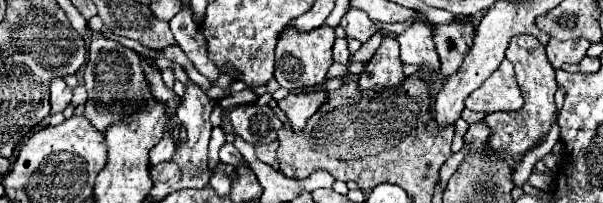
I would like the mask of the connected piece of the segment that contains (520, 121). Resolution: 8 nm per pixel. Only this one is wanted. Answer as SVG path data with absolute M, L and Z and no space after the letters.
M528 34L514 36L506 50L506 58L516 68L516 80L518 80L518 86L524 96L524 106L514 112L496 112L496 114L488 114L484 118L484 122L490 128L490 136L488 136L488 142L482 152L486 154L486 158L492 158L492 160L496 156L500 156L508 164L508 168L512 172L516 172L524 154L528 150L532 150L538 144L538 140L548 136L550 128L558 120L558 108L554 102L558 82L556 82L556 74L554 74L556 70L552 68L552 64L546 58L546 48L544 48L544 44L540 44L540 40L536 40L536 36L528 36Z

